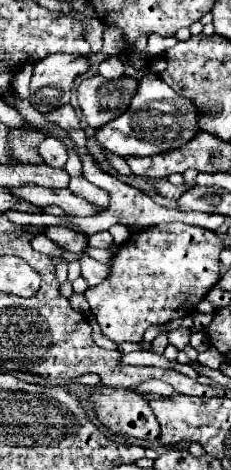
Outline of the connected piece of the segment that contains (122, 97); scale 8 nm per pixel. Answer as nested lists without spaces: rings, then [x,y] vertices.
[[[101,75],[85,79],[79,87],[79,107],[87,125],[99,129],[123,115],[129,109],[133,91],[137,91],[137,79],[127,75],[119,79],[105,79]]]

